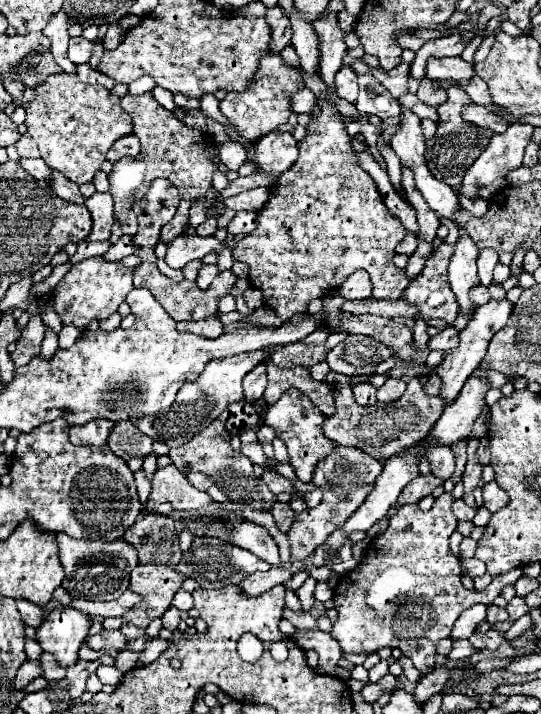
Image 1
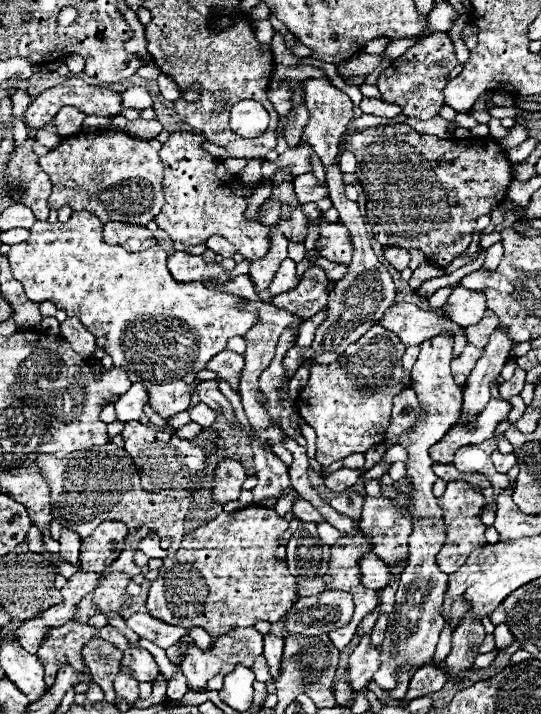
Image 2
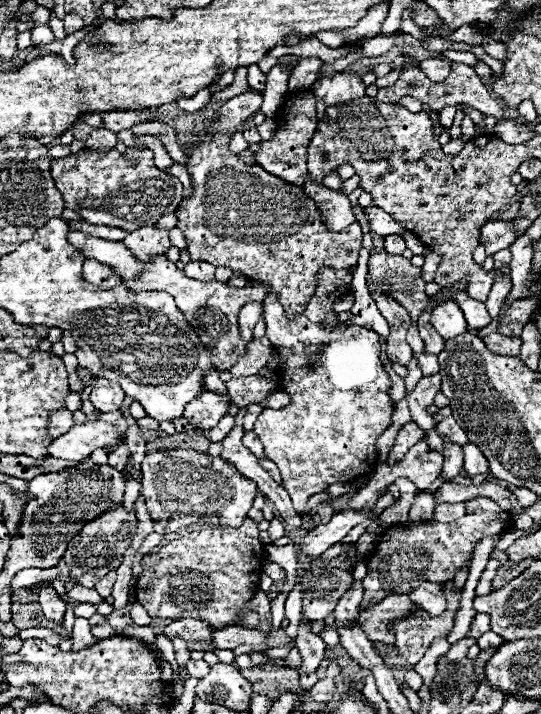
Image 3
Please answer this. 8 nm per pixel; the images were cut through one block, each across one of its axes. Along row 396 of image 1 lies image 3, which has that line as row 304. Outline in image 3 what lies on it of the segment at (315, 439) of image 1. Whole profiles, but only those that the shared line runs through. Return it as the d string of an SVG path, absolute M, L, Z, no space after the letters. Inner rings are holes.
M248 90L236 98L230 98L218 114L218 120L212 122L208 136L204 142L188 146L184 152L188 156L188 172L192 178L194 194L192 198L186 198L180 202L176 216L178 216L178 228L184 232L188 242L188 254L192 260L206 260L214 266L226 266L232 272L244 274L248 280L266 284L272 294L278 296L284 312L288 318L296 318L312 298L312 292L318 284L320 268L344 268L350 270L358 262L358 252L362 246L362 230L360 224L354 222L342 232L328 232L324 224L318 220L318 208L314 200L294 184L288 184L286 180L280 180L278 176L272 176L270 172L264 172L260 166L250 166L238 160L236 154L228 150L230 136L242 120L252 116L260 110L262 94L256 90Z

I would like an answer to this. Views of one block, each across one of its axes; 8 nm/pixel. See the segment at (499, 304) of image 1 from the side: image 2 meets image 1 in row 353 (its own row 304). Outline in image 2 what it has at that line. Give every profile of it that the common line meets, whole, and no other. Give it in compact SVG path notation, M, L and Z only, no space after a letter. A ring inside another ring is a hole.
M458 286L450 294L450 298L446 302L446 310L448 310L452 322L466 328L466 326L472 326L478 320L482 320L484 312L486 312L486 298L482 292Z

